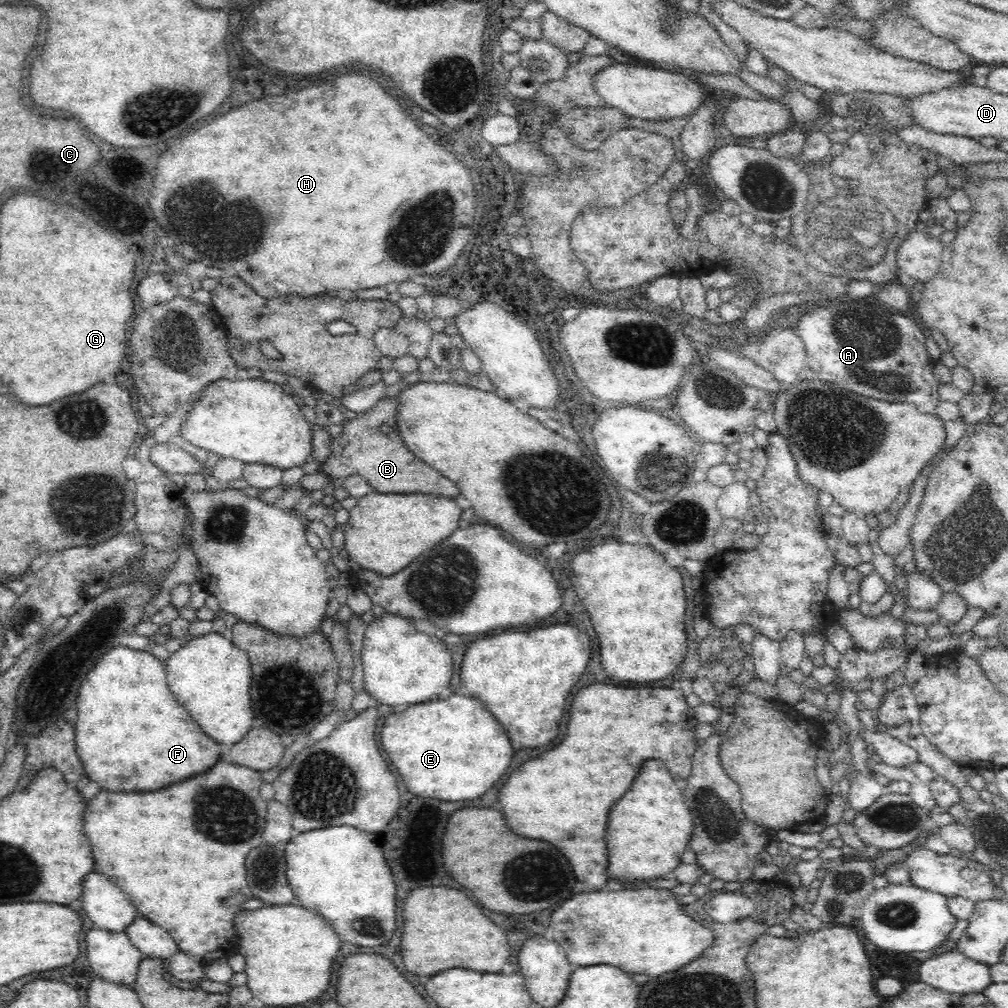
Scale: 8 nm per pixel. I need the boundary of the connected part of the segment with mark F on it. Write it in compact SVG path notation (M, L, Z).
M114 642L104 651L102 658L94 664L94 668L86 674L86 678L82 681L78 692L78 700L74 705L77 708L77 721L74 723L76 753L78 753L79 760L83 763L85 776L90 781L96 782L100 788L112 790L112 792L120 792L120 790L124 790L124 792L134 792L134 790L152 792L152 790L160 790L160 788L166 788L170 784L188 780L190 776L202 774L202 772L208 771L219 762L221 758L219 742L214 739L210 740L210 737L200 730L200 725L191 716L188 716L186 709L175 699L172 691L168 688L165 672L164 662L153 655L149 649L134 650Z

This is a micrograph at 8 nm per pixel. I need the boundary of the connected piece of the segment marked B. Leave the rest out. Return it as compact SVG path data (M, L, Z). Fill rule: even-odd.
M384 397L380 399L370 410L360 413L358 418L344 420L343 432L340 437L330 438L330 456L321 465L320 471L330 478L342 478L358 474L379 493L422 493L436 494L436 496L458 496L460 490L454 482L444 478L440 472L418 460L416 455L406 448L404 439L398 433L398 397ZM388 423L392 430L388 434L380 432L380 426Z

